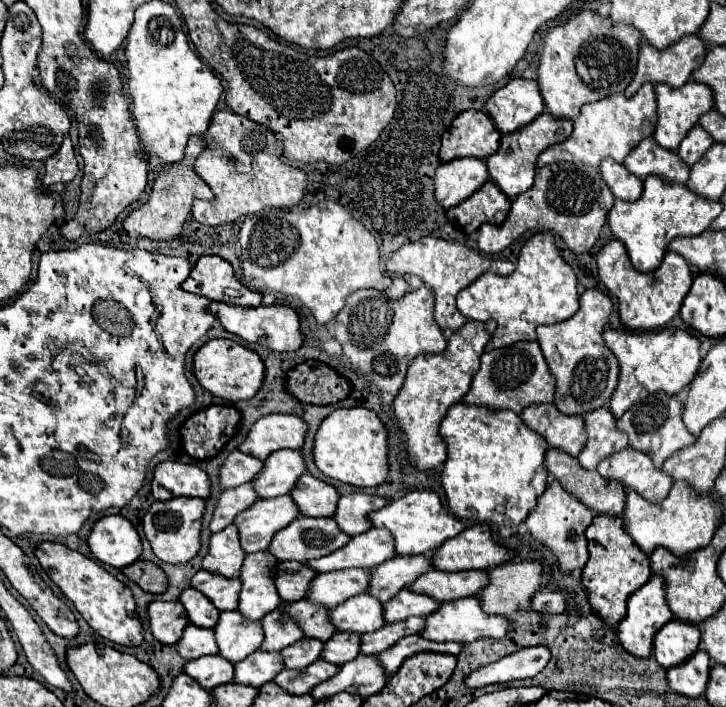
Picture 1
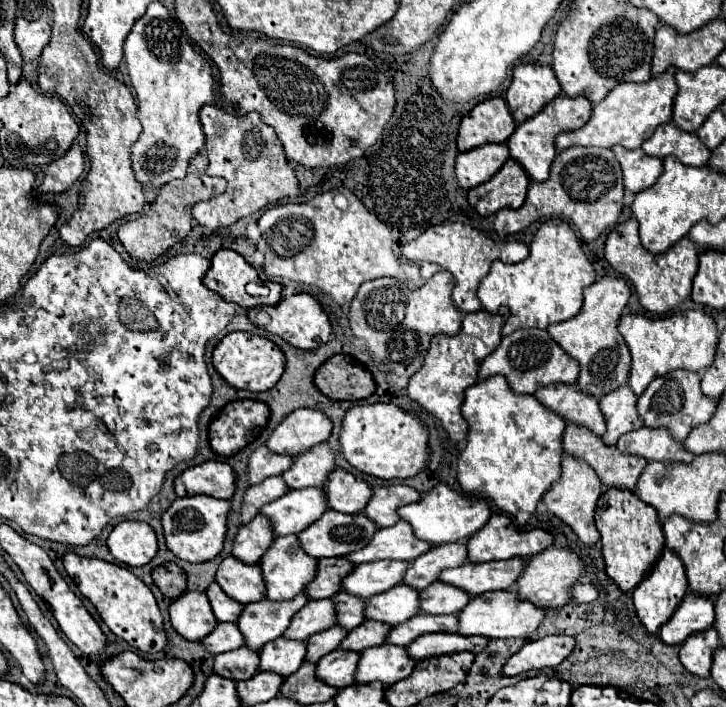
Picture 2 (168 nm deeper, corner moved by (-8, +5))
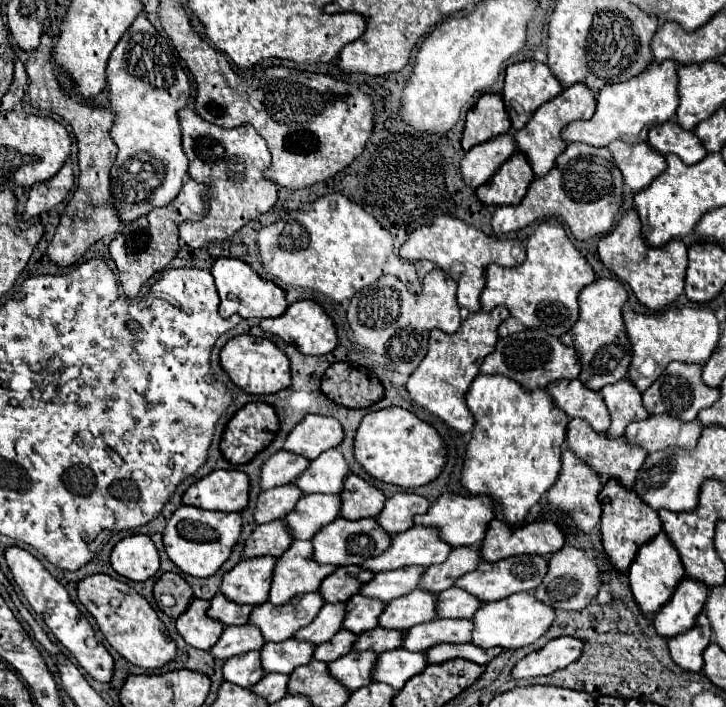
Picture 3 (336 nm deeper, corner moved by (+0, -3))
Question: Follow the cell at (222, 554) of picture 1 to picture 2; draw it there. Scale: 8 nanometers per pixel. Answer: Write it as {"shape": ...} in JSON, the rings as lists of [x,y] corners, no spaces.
{"shape":[[[259,513],[251,523],[239,529],[233,543],[233,555],[249,565],[257,563],[259,557],[263,557],[263,553],[271,547],[271,541],[275,541],[275,535],[271,533],[271,521]]]}

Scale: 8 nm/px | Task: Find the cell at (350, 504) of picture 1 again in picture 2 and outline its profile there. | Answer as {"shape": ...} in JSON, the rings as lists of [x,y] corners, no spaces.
{"shape":[[[407,485],[381,487],[381,489],[373,491],[373,497],[367,503],[363,513],[371,521],[375,521],[379,527],[391,527],[401,519],[397,509],[407,503],[419,501],[419,497],[421,497],[421,493],[415,491],[413,487],[407,487]]]}

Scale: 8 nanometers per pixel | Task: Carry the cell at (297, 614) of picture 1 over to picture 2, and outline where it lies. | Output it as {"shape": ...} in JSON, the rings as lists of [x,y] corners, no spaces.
{"shape":[[[337,593],[333,601],[337,605],[337,623],[343,629],[351,631],[365,621],[363,617],[365,599],[363,597],[351,597],[351,593]]]}

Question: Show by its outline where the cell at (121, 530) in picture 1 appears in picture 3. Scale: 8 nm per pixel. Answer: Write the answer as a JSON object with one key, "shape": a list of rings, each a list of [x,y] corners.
{"shape":[[[129,535],[111,551],[111,567],[125,579],[145,581],[159,569],[159,553],[147,535]]]}

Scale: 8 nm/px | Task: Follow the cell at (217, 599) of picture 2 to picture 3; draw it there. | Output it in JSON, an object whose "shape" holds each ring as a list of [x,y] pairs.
{"shape":[[[217,593],[211,601],[209,601],[209,611],[207,615],[223,625],[245,625],[247,617],[251,613],[251,605],[237,605],[227,601],[221,593]]]}

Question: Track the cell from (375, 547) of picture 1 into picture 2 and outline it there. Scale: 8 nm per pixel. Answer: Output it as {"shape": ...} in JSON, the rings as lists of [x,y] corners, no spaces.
{"shape":[[[405,521],[395,523],[393,527],[379,529],[371,543],[355,553],[349,553],[347,559],[355,565],[371,563],[379,559],[399,559],[399,561],[415,561],[419,555],[427,553],[433,545],[427,545],[411,533],[411,525]]]}

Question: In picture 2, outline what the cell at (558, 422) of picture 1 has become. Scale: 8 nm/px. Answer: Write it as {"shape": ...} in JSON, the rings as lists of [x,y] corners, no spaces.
{"shape":[[[547,385],[539,389],[535,397],[545,407],[559,413],[565,421],[589,427],[597,435],[603,435],[607,429],[605,417],[599,409],[599,399],[587,397],[587,393],[579,393],[577,385]]]}

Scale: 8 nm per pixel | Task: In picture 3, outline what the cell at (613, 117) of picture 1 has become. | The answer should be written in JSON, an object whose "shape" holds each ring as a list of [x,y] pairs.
{"shape":[[[675,61],[651,63],[647,73],[633,77],[625,83],[613,83],[599,91],[597,109],[589,121],[575,121],[567,125],[561,133],[565,143],[585,143],[593,147],[607,147],[609,143],[621,139],[625,143],[643,143],[647,141],[647,131],[655,125],[663,125],[673,119],[677,111],[679,95],[677,95],[677,65]]]}

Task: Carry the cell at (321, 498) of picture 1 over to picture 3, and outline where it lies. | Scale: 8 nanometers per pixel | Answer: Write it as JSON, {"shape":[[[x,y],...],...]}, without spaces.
{"shape":[[[357,475],[345,477],[339,497],[341,497],[341,517],[345,519],[377,517],[385,501],[385,495],[379,489],[375,489]]]}

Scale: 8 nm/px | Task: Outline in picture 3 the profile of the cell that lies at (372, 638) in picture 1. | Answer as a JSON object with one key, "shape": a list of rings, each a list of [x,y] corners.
{"shape":[[[435,619],[419,623],[405,631],[401,647],[407,651],[425,651],[439,643],[469,643],[471,621],[469,619]]]}

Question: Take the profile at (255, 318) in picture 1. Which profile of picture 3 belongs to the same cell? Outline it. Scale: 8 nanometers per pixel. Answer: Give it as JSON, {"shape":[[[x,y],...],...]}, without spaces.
{"shape":[[[295,301],[277,319],[261,319],[259,327],[267,333],[273,333],[273,335],[281,337],[285,343],[295,345],[297,351],[303,353],[303,355],[325,355],[325,353],[333,351],[335,345],[337,345],[337,335],[335,335],[333,321],[321,309],[321,305],[317,305],[315,301]]]}

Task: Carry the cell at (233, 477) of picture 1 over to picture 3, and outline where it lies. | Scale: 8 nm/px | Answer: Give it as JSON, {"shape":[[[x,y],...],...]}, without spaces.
{"shape":[[[283,451],[273,453],[261,465],[259,487],[265,491],[265,489],[277,487],[277,485],[287,485],[295,477],[299,477],[299,473],[303,473],[303,469],[307,469],[307,465],[309,465],[309,461],[305,457],[283,453]]]}

